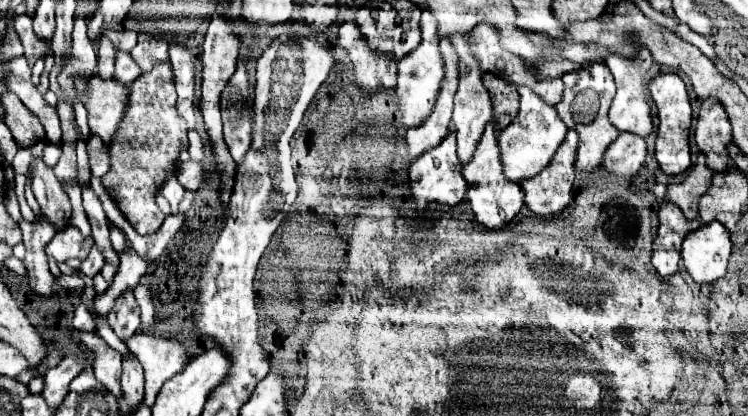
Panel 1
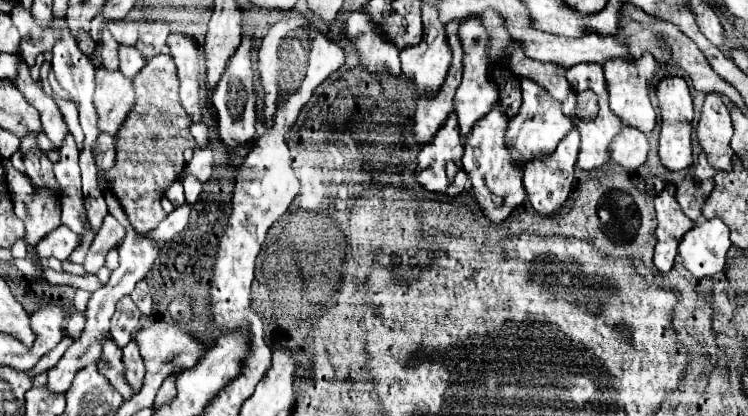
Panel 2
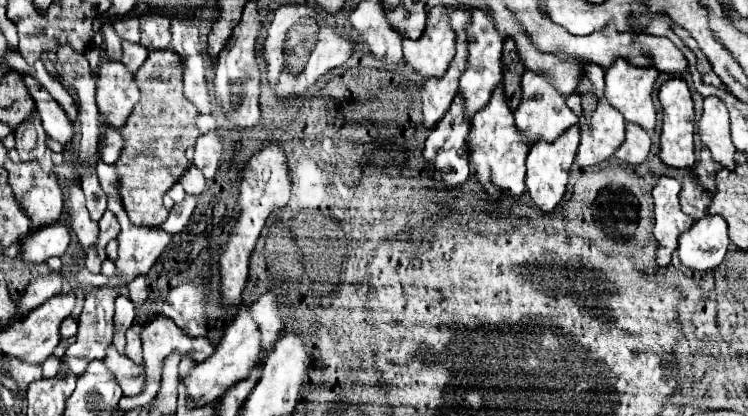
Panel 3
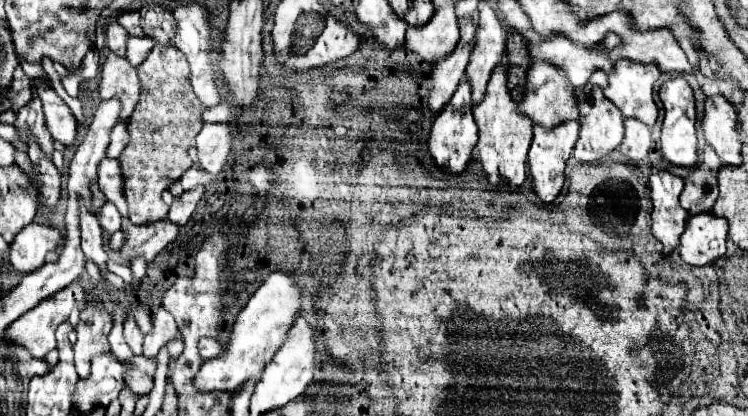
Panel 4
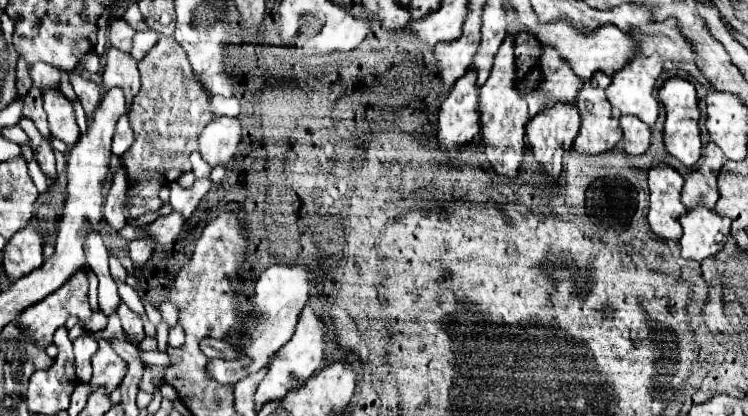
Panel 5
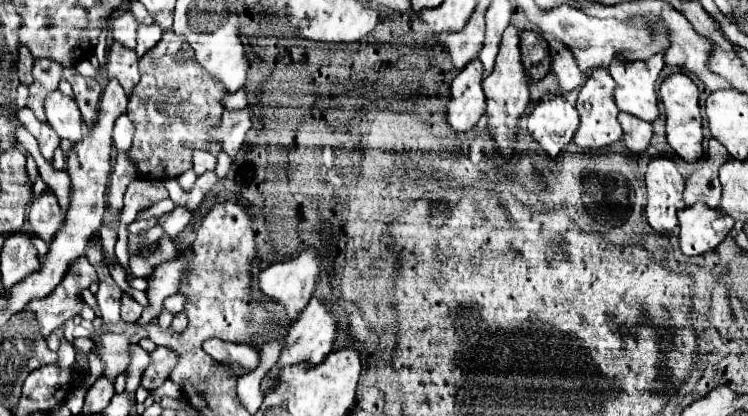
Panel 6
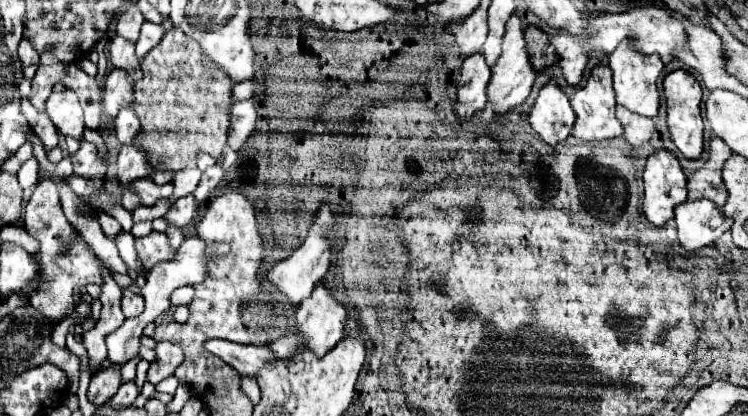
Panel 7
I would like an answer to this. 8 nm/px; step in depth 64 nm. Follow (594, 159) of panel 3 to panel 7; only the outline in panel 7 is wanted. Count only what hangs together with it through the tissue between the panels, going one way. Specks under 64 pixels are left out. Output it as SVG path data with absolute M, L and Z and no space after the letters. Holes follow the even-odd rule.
M598 64L592 68L588 82L582 90L576 90L576 94L572 96L570 104L576 112L576 124L572 128L572 136L580 138L580 140L608 140L608 138L616 138L622 134L622 124L614 114L616 108L616 100L614 100L616 92L612 88L612 70L608 68L608 64Z

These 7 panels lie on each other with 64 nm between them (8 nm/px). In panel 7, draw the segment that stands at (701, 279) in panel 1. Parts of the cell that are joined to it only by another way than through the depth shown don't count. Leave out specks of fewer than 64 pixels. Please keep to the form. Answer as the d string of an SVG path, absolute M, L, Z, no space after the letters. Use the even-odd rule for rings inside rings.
M710 200L684 202L676 206L676 228L678 240L686 250L698 250L714 244L726 230L732 228L732 218L726 218L722 210Z

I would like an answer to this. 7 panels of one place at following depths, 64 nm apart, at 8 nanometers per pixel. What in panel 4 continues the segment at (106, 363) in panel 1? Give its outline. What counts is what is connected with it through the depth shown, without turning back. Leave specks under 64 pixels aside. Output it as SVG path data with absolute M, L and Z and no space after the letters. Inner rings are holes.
M134 356L130 358L130 364L126 366L126 384L136 394L148 394L154 388L154 372L158 366L158 358L148 360L146 356Z

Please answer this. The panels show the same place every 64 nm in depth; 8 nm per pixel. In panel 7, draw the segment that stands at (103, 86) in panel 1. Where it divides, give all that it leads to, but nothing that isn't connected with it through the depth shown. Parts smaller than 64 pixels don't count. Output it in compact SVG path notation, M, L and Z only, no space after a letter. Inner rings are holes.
M114 36L112 44L110 44L110 62L116 66L116 68L124 68L132 72L138 68L140 60L136 58L134 54L134 42L132 40L126 40L122 36Z

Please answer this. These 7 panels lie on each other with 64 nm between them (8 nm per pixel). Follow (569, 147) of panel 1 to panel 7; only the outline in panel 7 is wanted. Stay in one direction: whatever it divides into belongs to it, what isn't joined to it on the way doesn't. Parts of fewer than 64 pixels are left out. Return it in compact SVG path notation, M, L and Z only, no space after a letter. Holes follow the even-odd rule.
M554 78L540 90L532 112L530 112L530 124L532 128L548 142L556 144L560 140L566 140L574 126L576 114L570 106L568 96L564 90L558 86Z

